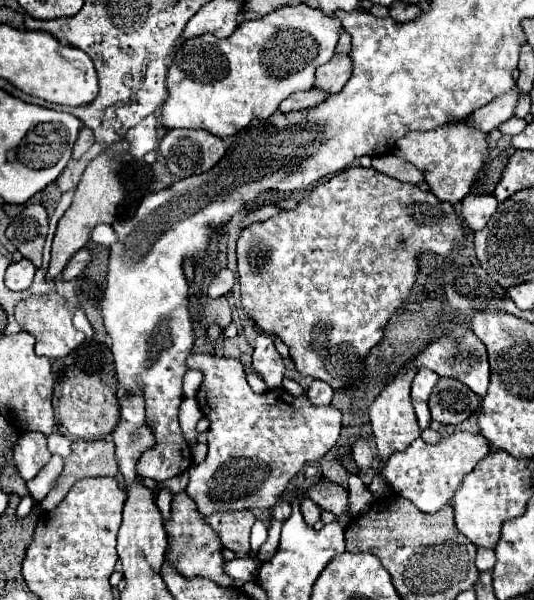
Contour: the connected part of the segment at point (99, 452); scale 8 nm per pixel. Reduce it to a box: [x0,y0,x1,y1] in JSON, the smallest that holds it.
[39,440,119,512]

